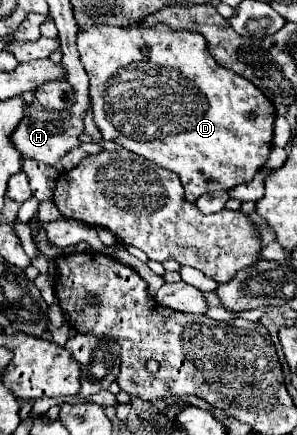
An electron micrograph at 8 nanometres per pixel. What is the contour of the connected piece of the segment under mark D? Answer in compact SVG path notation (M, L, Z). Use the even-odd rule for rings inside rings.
M97 24L95 28L89 30L79 30L77 34L77 50L81 54L83 66L89 74L89 92L91 92L91 102L93 102L93 122L99 128L103 140L117 142L121 148L127 148L163 168L169 168L171 172L179 174L183 188L185 188L185 200L195 202L201 194L211 192L211 190L231 190L239 184L251 182L255 172L265 164L271 148L273 148L273 122L275 122L275 106L265 98L265 94L255 88L249 80L243 76L219 66L215 58L207 50L207 42L201 34L195 32L171 32L167 26L159 24L155 28L141 28L141 26L131 26L131 28L117 28L109 24Z

